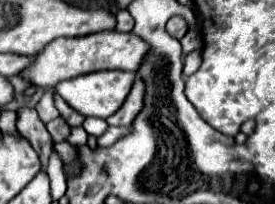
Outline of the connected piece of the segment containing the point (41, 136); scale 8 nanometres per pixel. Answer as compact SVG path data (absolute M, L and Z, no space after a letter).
M20 109L18 111L18 123L16 123L20 135L24 139L28 139L28 143L36 149L38 157L40 157L40 163L42 163L42 171L46 171L48 167L48 159L50 159L50 153L52 153L52 135L48 133L46 125L40 121L38 113L34 109Z

